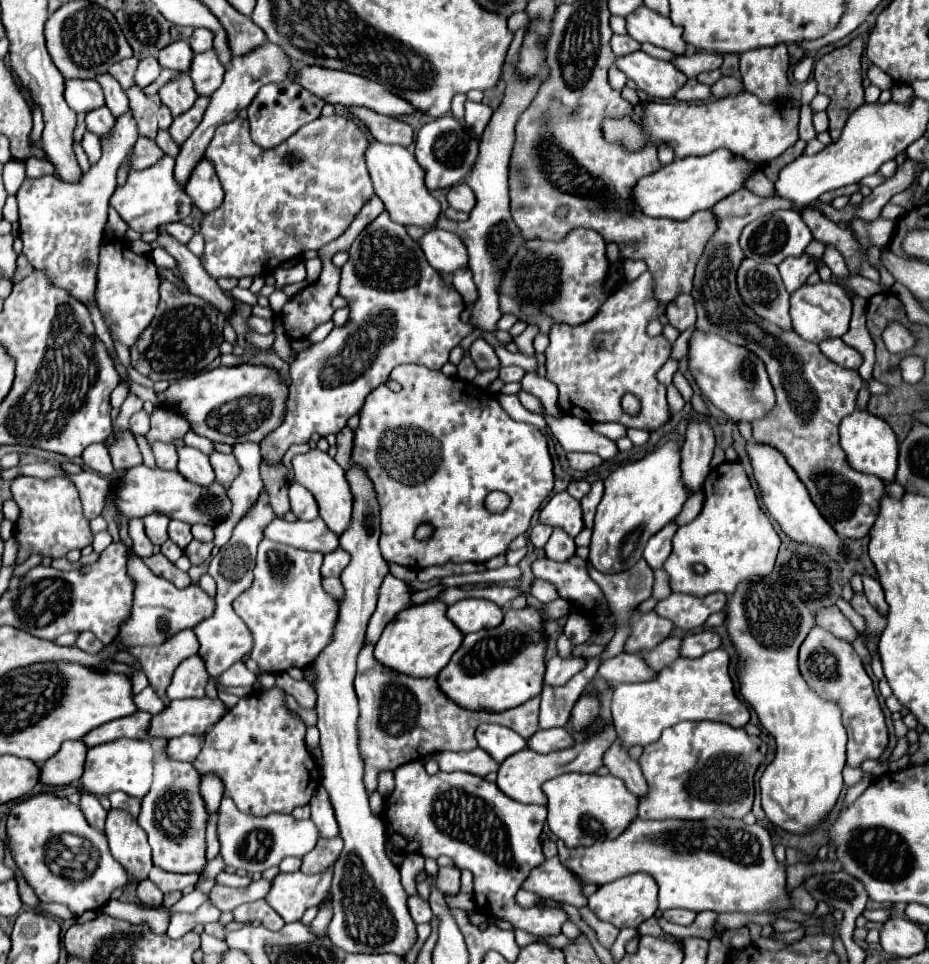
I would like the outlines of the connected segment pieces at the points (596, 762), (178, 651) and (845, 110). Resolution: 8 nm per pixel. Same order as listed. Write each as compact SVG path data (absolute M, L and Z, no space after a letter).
M607 727L601 733L589 735L583 743L573 745L573 749L565 749L565 751L557 751L557 753L549 753L549 755L541 755L533 749L523 749L511 757L507 757L501 767L499 767L499 777L497 777L497 787L511 799L519 801L519 803L535 803L535 805L547 805L541 785L557 775L563 773L595 773L601 765L603 765L603 751L609 747L609 743L613 743L613 739L617 737L617 733L613 731L613 727Z
M185 629L161 645L131 647L127 653L131 653L133 657L139 659L141 669L145 671L145 675L149 679L149 685L157 691L157 695L163 699L163 703L169 705L165 689L171 683L175 667L189 655L197 655L197 649L199 649L199 645L197 645L195 633Z
M857 37L849 45L839 47L835 51L823 55L815 63L813 77L817 79L819 93L825 93L831 99L831 103L827 107L827 117L829 117L829 135L833 137L833 141L841 135L841 129L843 129L847 117L861 103L865 103L865 99L863 99L863 85L861 85L861 53L863 53L863 49L865 49L865 41L863 41L863 37Z

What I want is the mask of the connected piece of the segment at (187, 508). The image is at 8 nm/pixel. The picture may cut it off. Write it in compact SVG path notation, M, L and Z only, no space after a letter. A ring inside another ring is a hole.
M139 465L129 469L119 483L119 495L115 499L119 513L129 517L145 517L151 513L163 513L169 519L177 519L189 525L217 525L231 511L231 501L227 497L227 485L213 481L209 487L195 485L187 481L179 471L161 471L157 467Z

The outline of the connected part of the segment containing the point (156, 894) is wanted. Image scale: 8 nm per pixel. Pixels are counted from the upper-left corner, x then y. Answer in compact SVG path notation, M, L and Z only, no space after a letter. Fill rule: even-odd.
M149 879L139 881L139 885L137 885L137 897L145 905L161 905L161 901L163 901L163 893Z

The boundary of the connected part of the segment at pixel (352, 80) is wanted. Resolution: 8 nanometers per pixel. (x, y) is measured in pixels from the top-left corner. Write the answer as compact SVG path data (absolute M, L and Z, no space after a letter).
M301 65L299 73L297 73L297 79L295 79L299 85L303 85L307 91L311 91L313 95L321 97L325 103L341 103L341 105L357 105L357 107L369 107L371 111L375 113L381 113L381 115L389 115L389 117L401 117L401 115L411 115L415 111L415 107L389 93L385 87L377 85L375 81L369 81L365 77L357 77L357 75L351 75L351 73L341 73L341 71L333 71L333 69L321 69L317 65Z

